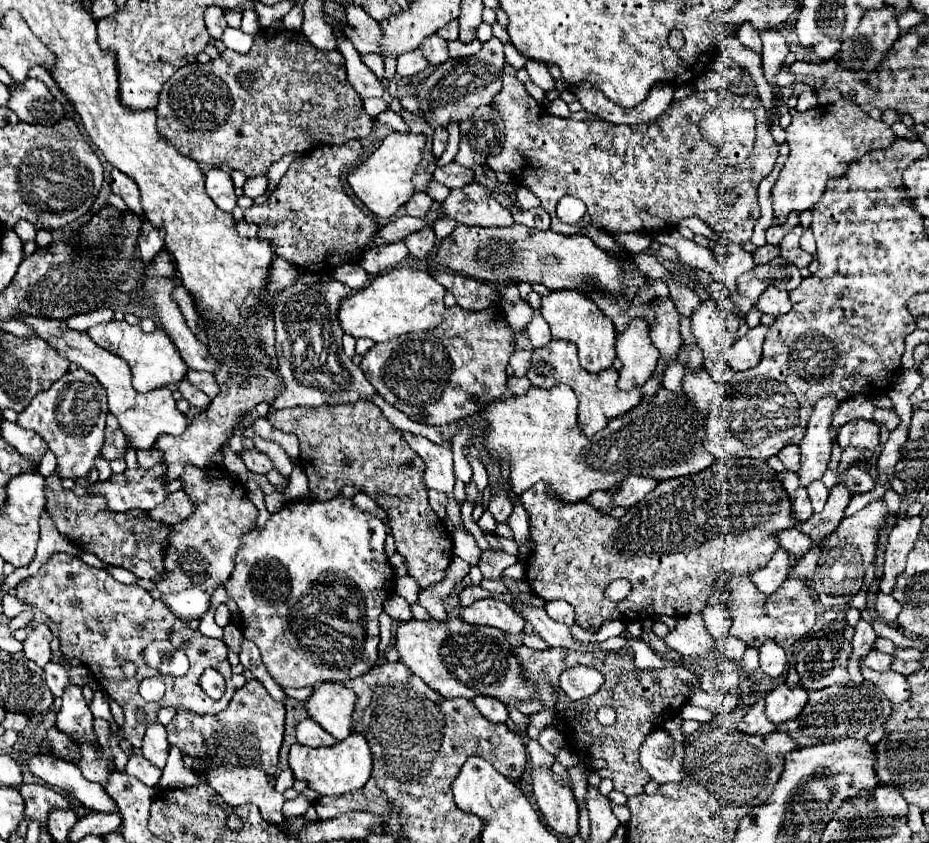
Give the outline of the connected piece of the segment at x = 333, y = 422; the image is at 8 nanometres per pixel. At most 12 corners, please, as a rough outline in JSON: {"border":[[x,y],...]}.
{"border":[[374,403],[278,409],[312,499],[364,487],[420,589],[452,537]]}

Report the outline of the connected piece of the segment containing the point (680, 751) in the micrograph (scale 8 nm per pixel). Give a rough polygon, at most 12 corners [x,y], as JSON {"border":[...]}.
{"border":[[654,729],[640,747],[642,767],[658,783],[678,783],[686,739]]}

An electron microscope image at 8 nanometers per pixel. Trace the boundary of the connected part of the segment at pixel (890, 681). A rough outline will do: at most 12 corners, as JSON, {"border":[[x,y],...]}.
{"border":[[860,659],[860,673],[874,683],[890,703],[910,697],[906,676],[894,671],[876,673]]}

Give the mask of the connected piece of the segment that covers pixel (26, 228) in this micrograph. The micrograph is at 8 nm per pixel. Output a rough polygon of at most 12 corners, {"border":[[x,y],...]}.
{"border":[[18,221],[14,233],[22,239],[34,239],[36,227],[28,221]]}

